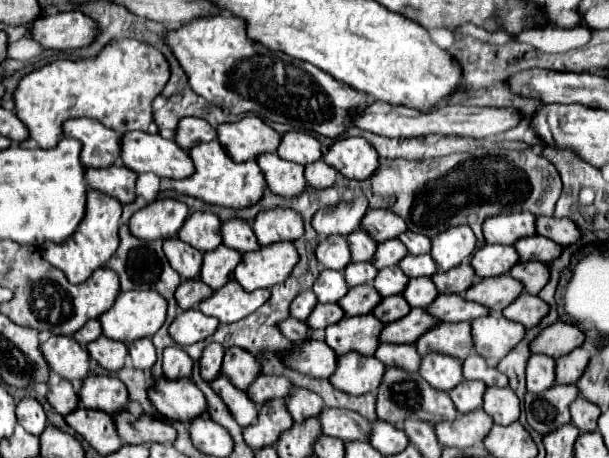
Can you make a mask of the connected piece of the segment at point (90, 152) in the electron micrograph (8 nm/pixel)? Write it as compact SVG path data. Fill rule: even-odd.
M92 118L68 120L66 122L66 136L78 138L84 144L84 148L82 148L82 162L86 164L86 168L106 168L106 166L112 166L112 164L116 164L120 160L122 136L116 134L114 130L106 128L98 120L92 120Z

